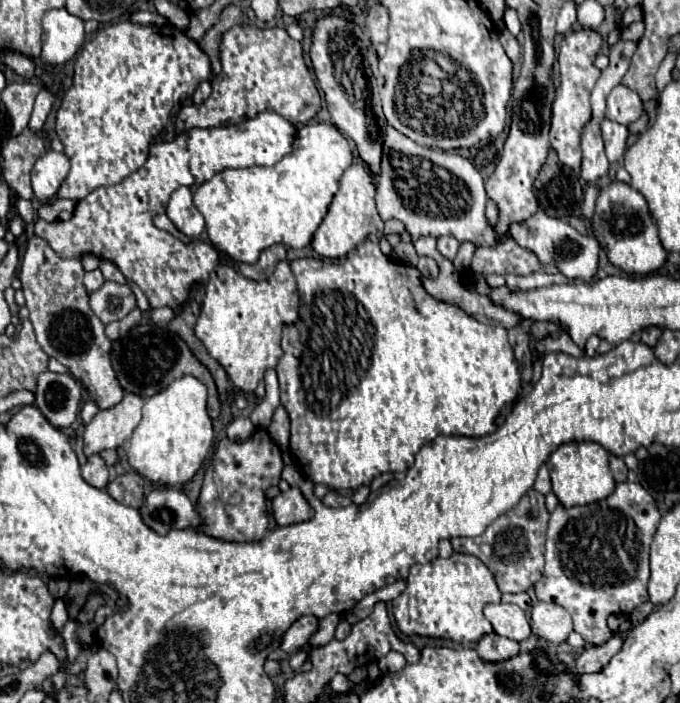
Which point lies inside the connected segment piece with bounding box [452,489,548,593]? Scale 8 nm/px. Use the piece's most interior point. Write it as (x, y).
(511, 547)

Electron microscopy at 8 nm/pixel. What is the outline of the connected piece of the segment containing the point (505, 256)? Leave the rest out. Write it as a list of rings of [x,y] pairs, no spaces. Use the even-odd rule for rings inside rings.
[[[514,241],[498,243],[498,247],[480,247],[474,253],[472,269],[488,275],[488,273],[516,273],[530,275],[540,269],[540,263],[530,251],[518,247]]]

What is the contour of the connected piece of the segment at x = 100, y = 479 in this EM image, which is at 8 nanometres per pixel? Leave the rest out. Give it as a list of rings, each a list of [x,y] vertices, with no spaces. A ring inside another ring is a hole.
[[[90,455],[88,461],[82,465],[82,477],[92,487],[104,489],[108,485],[108,467],[100,455]]]

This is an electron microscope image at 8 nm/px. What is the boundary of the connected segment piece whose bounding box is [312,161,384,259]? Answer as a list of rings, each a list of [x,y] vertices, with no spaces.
[[[364,161],[352,163],[344,171],[344,175],[340,179],[340,189],[334,195],[326,217],[320,223],[320,227],[318,227],[318,231],[314,233],[314,239],[312,239],[312,247],[318,255],[328,257],[328,259],[342,257],[348,251],[352,251],[358,243],[368,239],[368,235],[382,231],[384,221],[380,219],[378,209],[376,209],[376,191],[378,189],[374,185],[374,177],[372,177],[372,173],[370,173],[370,169]]]

